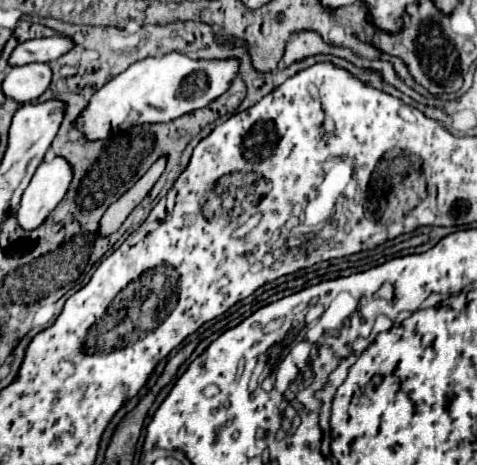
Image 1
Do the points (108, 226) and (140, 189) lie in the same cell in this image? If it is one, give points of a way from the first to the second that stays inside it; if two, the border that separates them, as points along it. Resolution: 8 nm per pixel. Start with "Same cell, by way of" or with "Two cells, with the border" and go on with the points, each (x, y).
Same cell, by way of (117, 214)

